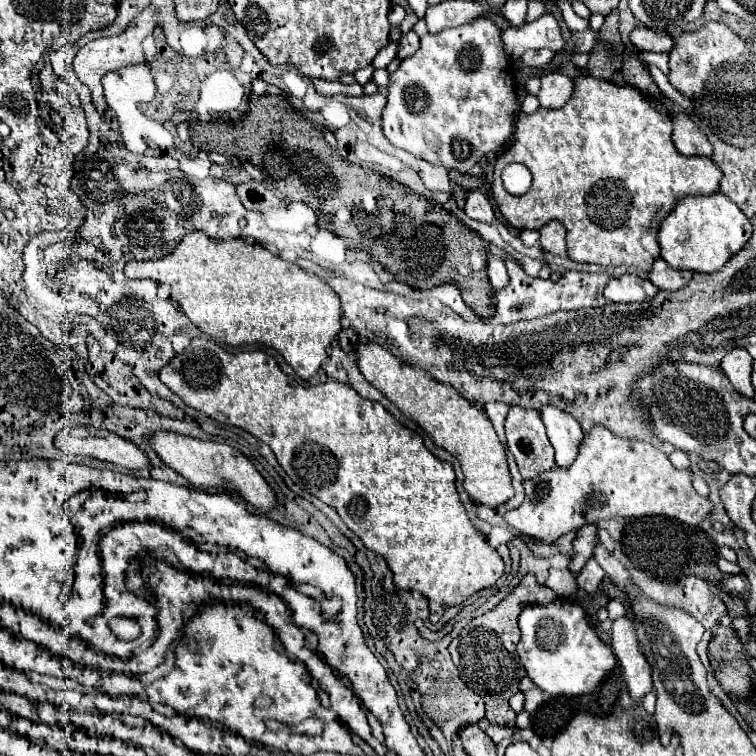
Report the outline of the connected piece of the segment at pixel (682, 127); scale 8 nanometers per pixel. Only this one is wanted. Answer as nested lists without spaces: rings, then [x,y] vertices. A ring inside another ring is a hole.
[[[678,112],[672,116],[672,138],[674,138],[674,146],[678,148],[680,154],[686,156],[712,156],[712,146],[708,142],[708,138],[704,136],[704,132],[684,114]]]

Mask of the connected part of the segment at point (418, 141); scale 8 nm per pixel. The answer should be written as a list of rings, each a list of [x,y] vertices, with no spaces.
[[[486,18],[472,20],[460,28],[450,28],[438,34],[427,33],[421,38],[414,56],[402,60],[400,68],[390,76],[388,102],[382,112],[384,136],[402,150],[444,168],[470,172],[488,152],[498,152],[512,138],[516,114],[516,90],[508,60],[502,52],[500,30]]]

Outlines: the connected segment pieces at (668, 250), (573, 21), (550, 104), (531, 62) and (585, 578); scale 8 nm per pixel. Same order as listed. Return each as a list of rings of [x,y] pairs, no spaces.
[[[724,194],[712,196],[684,196],[676,202],[676,208],[660,222],[658,244],[660,256],[676,270],[692,272],[716,272],[732,254],[736,254],[752,234],[752,226],[742,210]]]
[[[562,4],[560,10],[562,10],[562,16],[564,16],[566,26],[568,26],[572,32],[586,32],[586,30],[590,30],[590,22],[584,20],[584,18],[580,18],[580,16],[576,16],[570,4]]]
[[[544,74],[542,86],[538,92],[540,106],[544,108],[560,108],[572,96],[572,80],[564,74]]]
[[[528,50],[522,54],[520,62],[524,66],[532,66],[532,68],[538,68],[538,66],[544,66],[546,62],[550,62],[550,58],[554,56],[552,50]]]
[[[590,558],[586,562],[586,566],[582,568],[582,572],[578,574],[576,582],[579,588],[583,589],[589,595],[594,595],[596,588],[602,582],[602,578],[604,578],[604,570],[596,564],[596,558]]]

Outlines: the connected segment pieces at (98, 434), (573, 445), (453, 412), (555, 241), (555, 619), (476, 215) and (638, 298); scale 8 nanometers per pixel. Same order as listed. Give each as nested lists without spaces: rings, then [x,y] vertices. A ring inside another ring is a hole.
[[[84,426],[66,428],[56,436],[56,448],[70,454],[106,460],[128,470],[140,470],[148,466],[148,456],[144,456],[144,450],[108,430]]]
[[[546,404],[540,410],[542,422],[546,426],[548,438],[556,450],[556,466],[570,466],[576,458],[578,444],[582,440],[582,428],[576,424],[574,416],[568,416],[568,412],[560,412],[560,408],[552,408],[552,404]]]
[[[376,342],[360,344],[356,352],[358,368],[364,378],[372,386],[376,386],[392,404],[396,404],[396,408],[400,408],[410,420],[420,424],[438,446],[458,456],[464,472],[464,490],[474,502],[492,508],[504,504],[514,496],[506,450],[500,444],[486,412],[478,404],[464,400],[464,396],[460,396],[460,392],[456,392],[450,384],[434,380],[432,376],[428,376],[428,372],[422,372],[420,366],[402,362]]]
[[[550,220],[538,232],[540,232],[540,246],[544,252],[566,256],[566,228],[558,220]]]
[[[558,598],[548,606],[524,608],[518,626],[522,632],[518,642],[522,666],[532,682],[550,696],[590,694],[616,666],[616,656],[588,624],[584,608],[568,598]]]
[[[470,190],[468,192],[468,198],[466,198],[466,214],[474,220],[480,220],[480,222],[492,222],[496,216],[494,216],[494,208],[492,208],[492,202],[478,190]]]
[[[624,274],[620,278],[612,278],[604,290],[606,300],[610,302],[644,302],[652,296],[656,296],[658,288],[640,276],[634,274]]]

